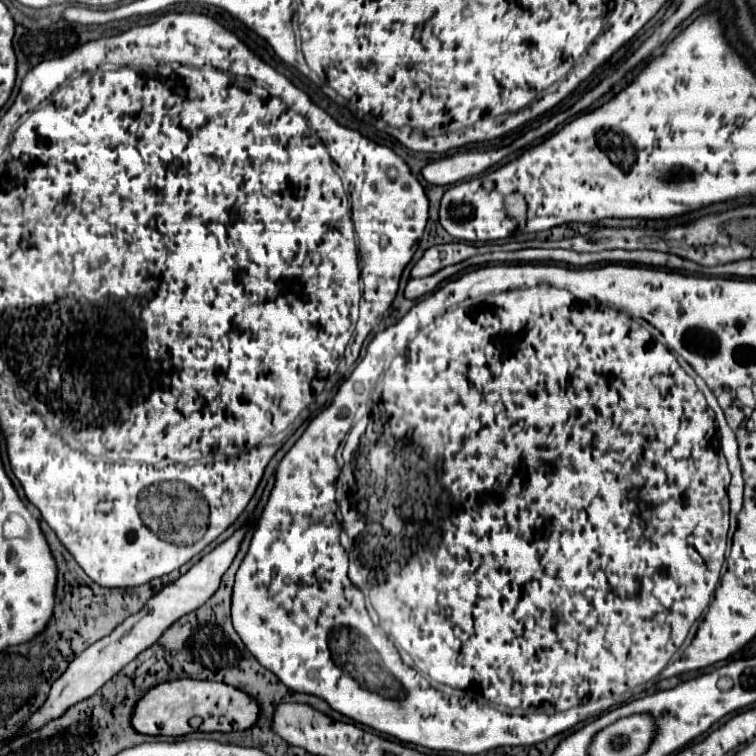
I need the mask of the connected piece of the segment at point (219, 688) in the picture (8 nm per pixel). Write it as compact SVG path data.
M178 679L160 683L152 691L148 691L134 709L132 725L138 733L180 737L194 731L190 723L194 717L202 719L202 725L198 727L200 731L230 733L250 729L252 725L256 725L260 715L262 715L260 703L236 687L224 683L200 683L196 679Z

